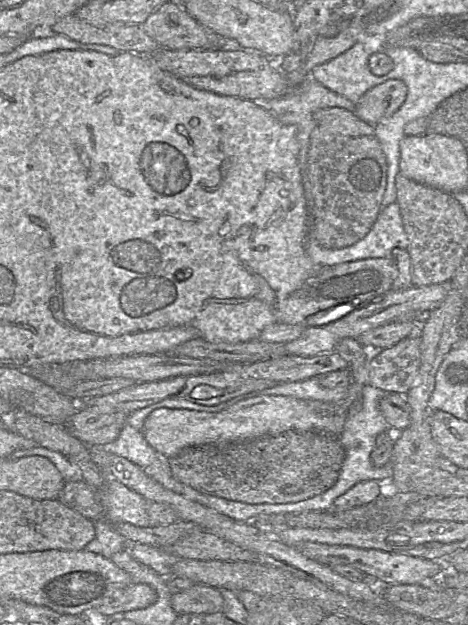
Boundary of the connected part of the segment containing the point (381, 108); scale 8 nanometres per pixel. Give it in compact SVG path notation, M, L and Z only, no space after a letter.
M389 79L368 90L357 103L353 113L362 121L376 125L391 117L404 103L407 86L399 79Z

